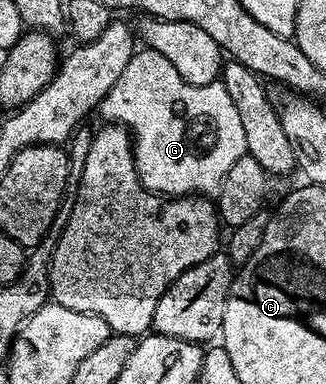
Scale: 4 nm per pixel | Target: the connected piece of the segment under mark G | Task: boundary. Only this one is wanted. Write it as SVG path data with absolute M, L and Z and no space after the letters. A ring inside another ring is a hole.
M138 49L135 50L134 56L130 58L128 61L128 65L124 65L124 73L120 73L120 78L116 80L116 85L112 85L112 89L109 91L107 95L102 98L102 106L100 108L100 115L103 115L103 120L109 121L114 125L121 125L126 128L127 131L130 132L132 136L132 142L134 145L134 164L136 165L136 169L138 170L138 178L141 179L143 187L146 188L147 191L151 193L157 193L162 197L214 197L217 196L218 190L220 189L220 185L224 181L224 177L228 173L228 169L232 169L232 165L236 165L236 161L240 161L240 157L244 157L246 155L246 142L244 141L244 125L240 122L240 112L236 109L236 101L232 101L232 97L228 97L228 89L225 85L223 85L220 81L217 81L208 85L200 85L197 87L196 85L189 84L188 81L184 81L180 77L180 73L176 71L169 63L168 58L162 56L160 53L149 50L149 49Z

